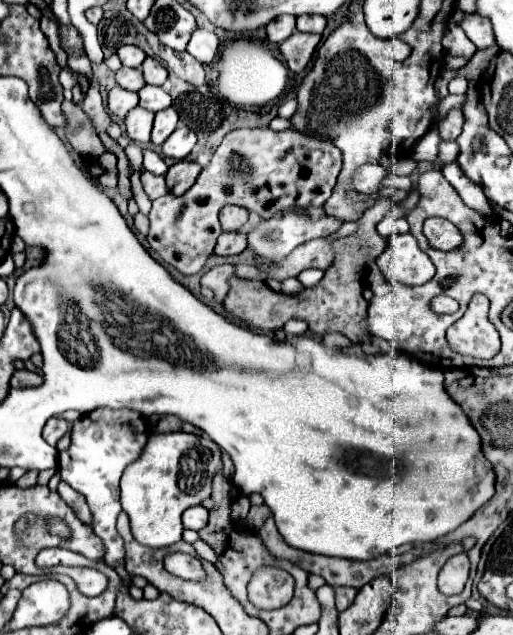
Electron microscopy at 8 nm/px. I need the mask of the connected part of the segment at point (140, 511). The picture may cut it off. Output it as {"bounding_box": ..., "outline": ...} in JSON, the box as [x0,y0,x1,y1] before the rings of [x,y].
{"bounding_box":[120,432,222,548],"outline":[[[166,432],[166,434],[150,434],[144,452],[134,460],[120,480],[120,502],[122,510],[130,518],[132,534],[136,540],[150,548],[164,548],[178,540],[182,540],[182,514],[186,508],[200,506],[212,494],[212,476],[222,472],[222,456],[220,448],[208,436],[194,436],[186,432]]]}

